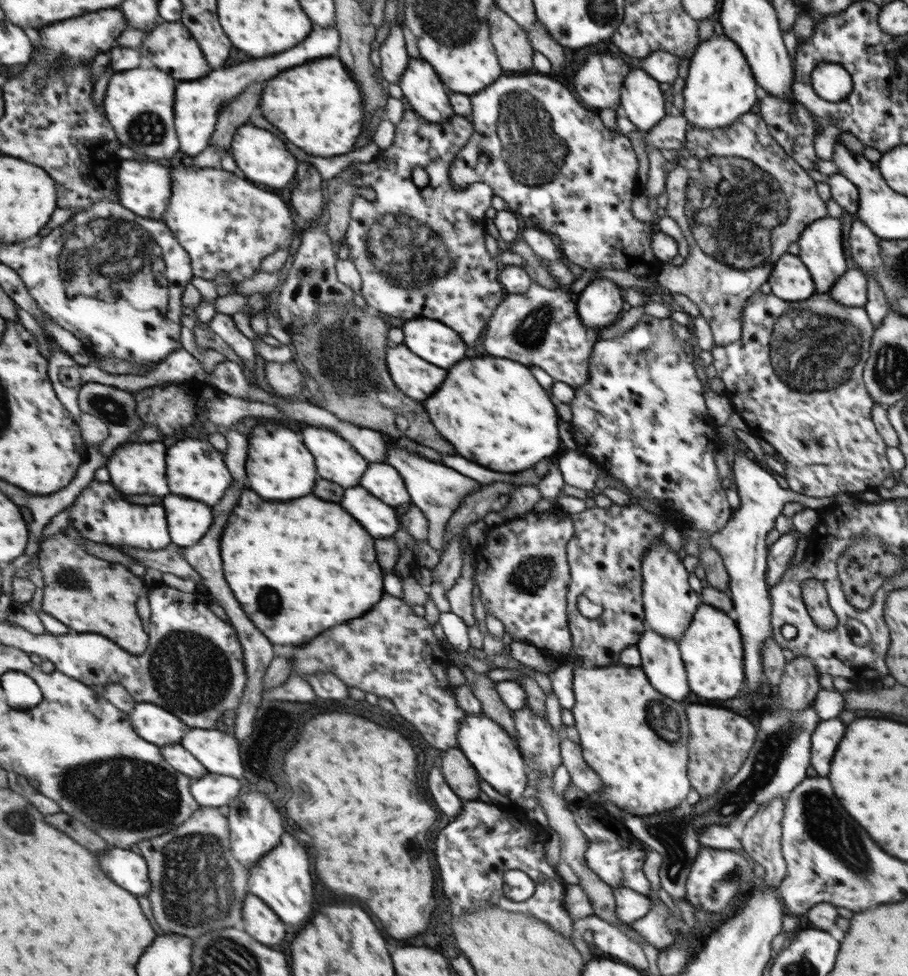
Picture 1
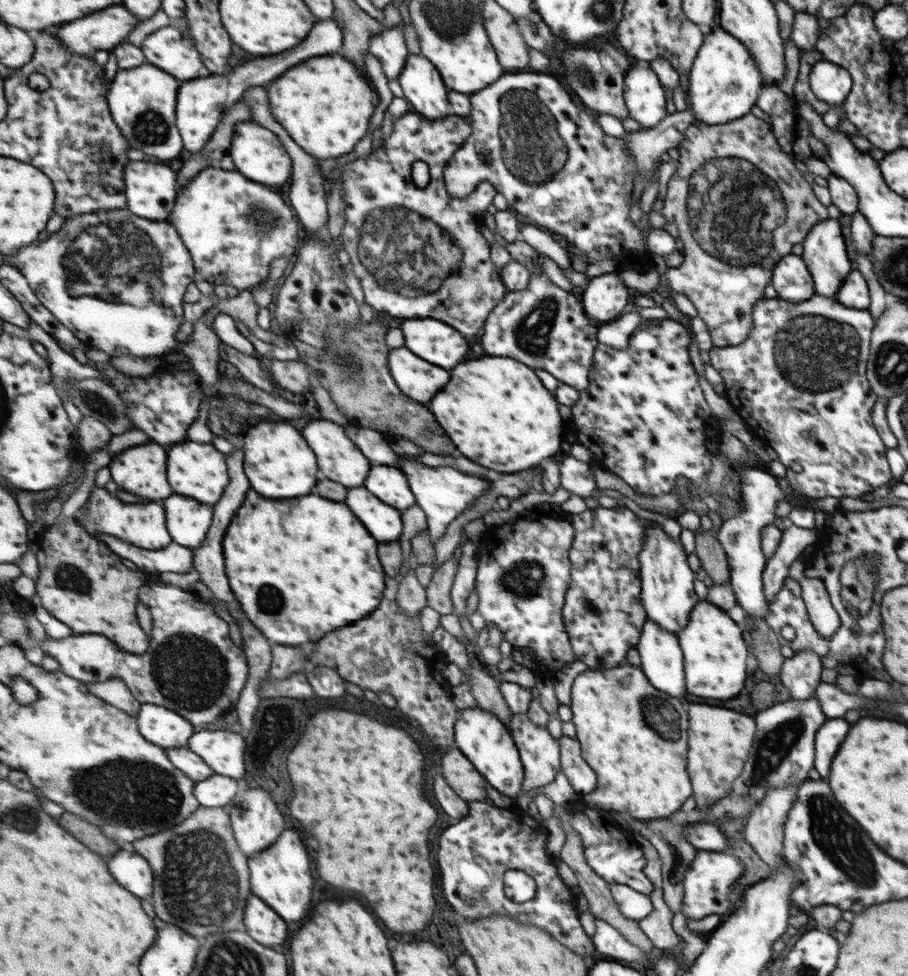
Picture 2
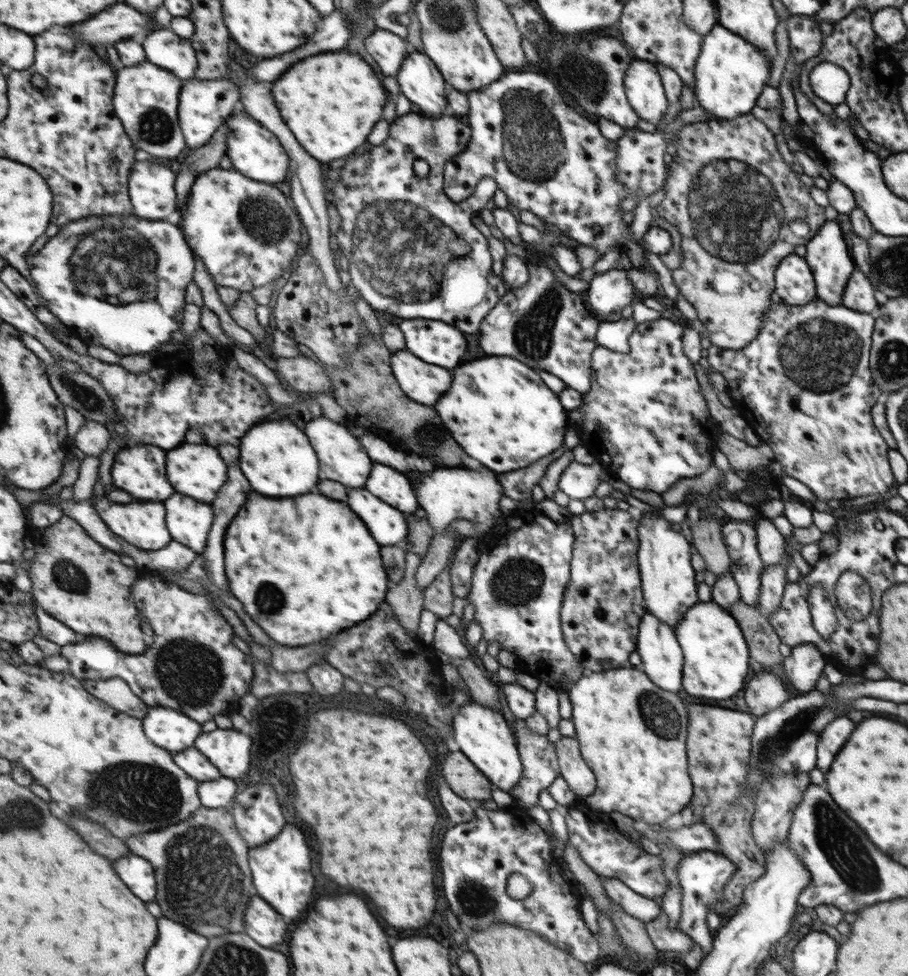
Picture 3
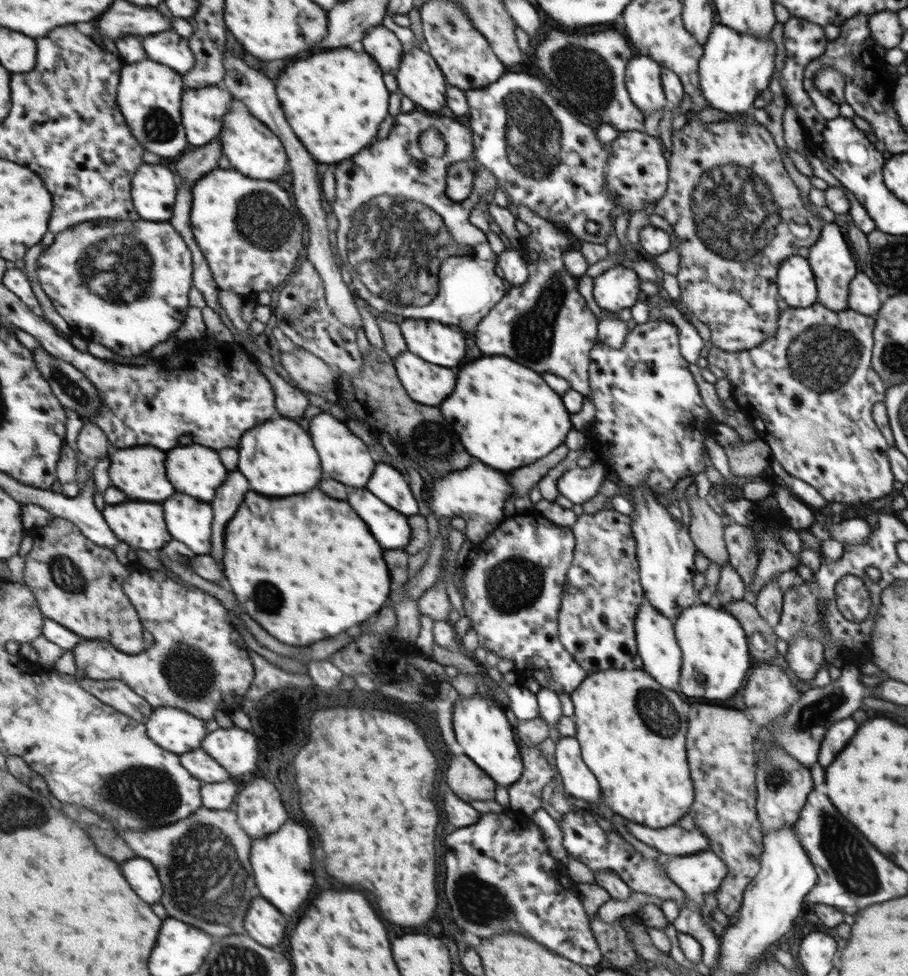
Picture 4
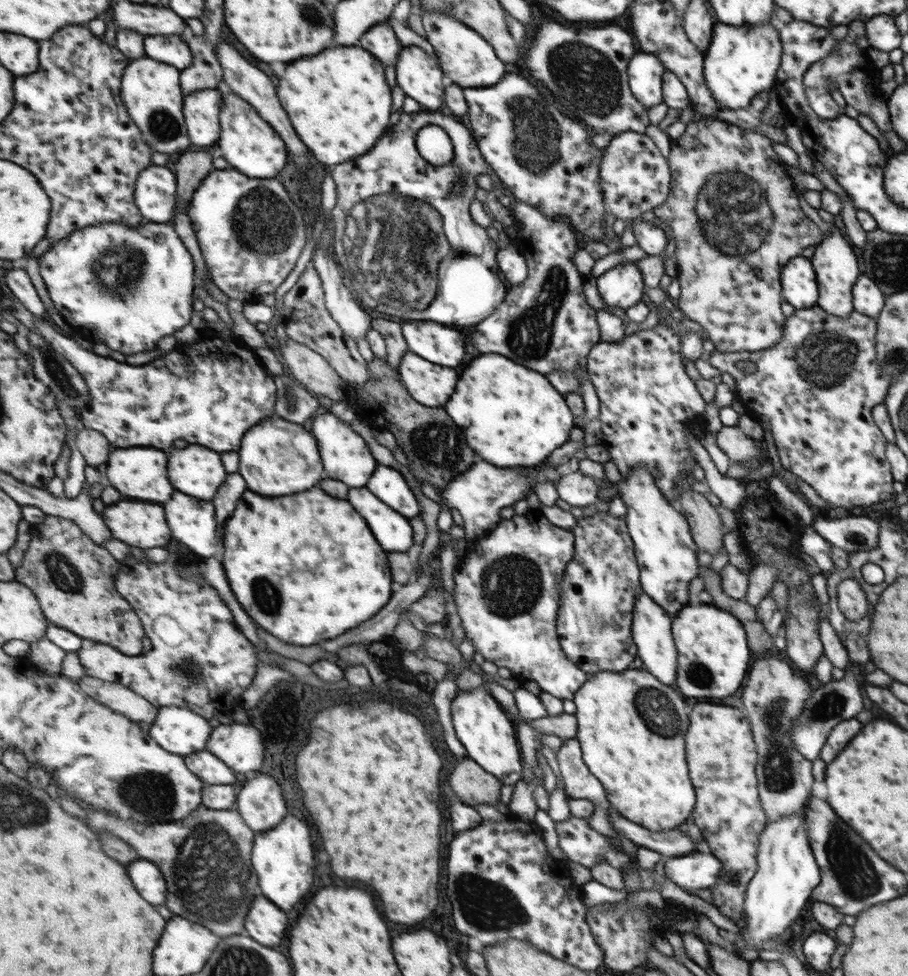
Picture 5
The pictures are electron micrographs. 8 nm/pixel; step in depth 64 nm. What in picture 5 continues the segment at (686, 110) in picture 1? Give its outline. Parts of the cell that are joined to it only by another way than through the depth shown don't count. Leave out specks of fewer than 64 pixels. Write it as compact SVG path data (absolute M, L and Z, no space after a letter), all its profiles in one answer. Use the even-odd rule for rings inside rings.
M717 22L713 26L709 48L703 56L703 76L717 104L721 104L723 110L747 110L749 102L753 102L751 98L755 98L757 92L771 88L773 80L777 78L781 54L783 48L773 22L765 22L759 26L727 26Z

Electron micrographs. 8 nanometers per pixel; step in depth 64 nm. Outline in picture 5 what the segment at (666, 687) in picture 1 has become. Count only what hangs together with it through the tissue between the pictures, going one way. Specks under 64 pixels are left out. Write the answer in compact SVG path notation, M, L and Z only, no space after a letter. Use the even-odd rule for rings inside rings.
M641 590L641 594L637 594L635 600L635 608L633 608L633 624L631 624L631 632L633 632L633 642L637 646L637 664L651 672L661 684L671 684L675 680L675 656L677 656L677 648L673 648L671 634L669 632L669 616L667 610L661 608L649 594L645 594Z

